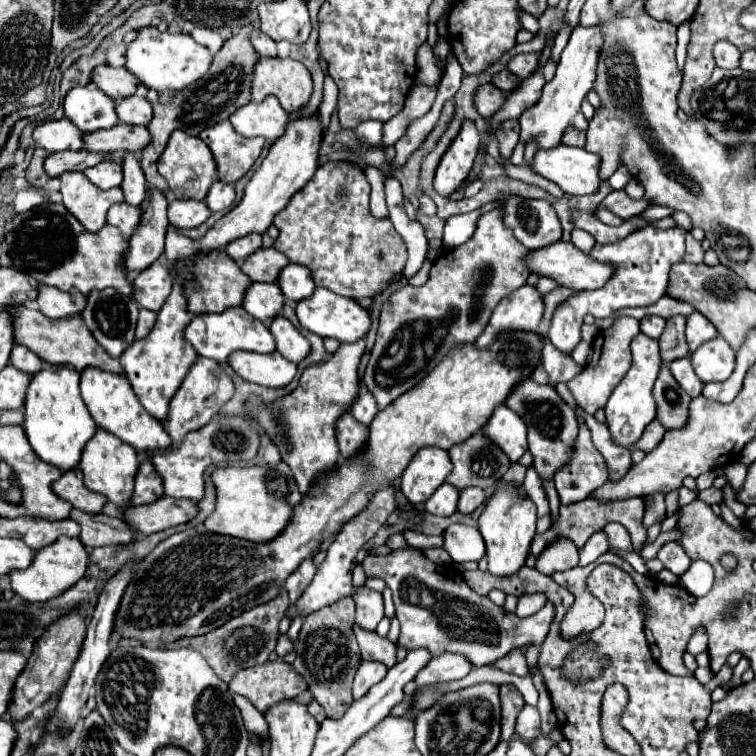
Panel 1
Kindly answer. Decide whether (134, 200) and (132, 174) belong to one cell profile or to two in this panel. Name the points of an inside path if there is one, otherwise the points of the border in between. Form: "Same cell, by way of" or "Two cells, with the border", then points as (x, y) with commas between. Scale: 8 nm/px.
Same cell, by way of (138, 193)

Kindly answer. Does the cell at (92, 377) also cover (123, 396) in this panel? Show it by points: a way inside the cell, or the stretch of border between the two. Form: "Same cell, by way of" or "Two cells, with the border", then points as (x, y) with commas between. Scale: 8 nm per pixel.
Same cell, by way of (100, 398)

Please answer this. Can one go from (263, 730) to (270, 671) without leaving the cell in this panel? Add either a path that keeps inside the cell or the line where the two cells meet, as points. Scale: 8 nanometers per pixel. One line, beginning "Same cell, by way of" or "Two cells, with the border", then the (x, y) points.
Two cells, with the border (233, 694), (238, 694), (244, 696), (245, 698), (248, 698), (252, 703), (254, 703), (255, 708), (257, 708), (257, 710), (265, 712)

